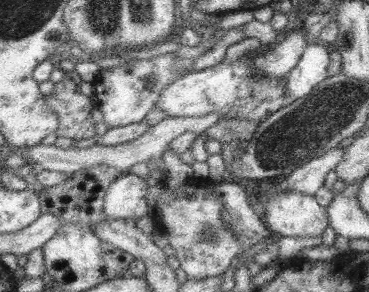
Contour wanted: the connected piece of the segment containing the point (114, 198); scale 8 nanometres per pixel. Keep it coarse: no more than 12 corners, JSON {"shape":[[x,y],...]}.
{"shape":[[122,172],[105,191],[109,219],[149,214],[145,181]]}

